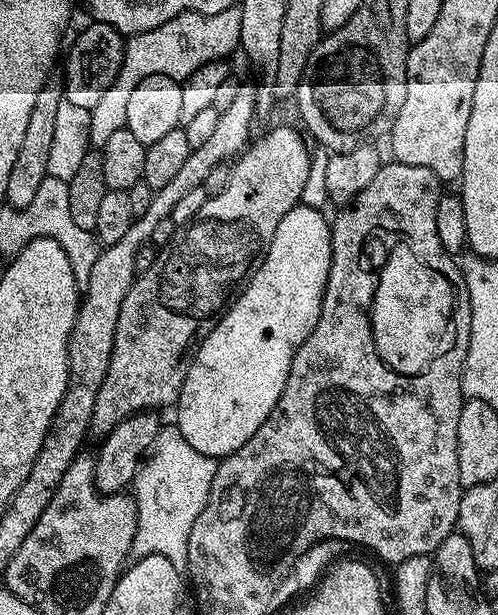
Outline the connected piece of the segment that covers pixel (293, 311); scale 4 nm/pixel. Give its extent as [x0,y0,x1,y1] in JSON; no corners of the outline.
[174,204,332,460]

